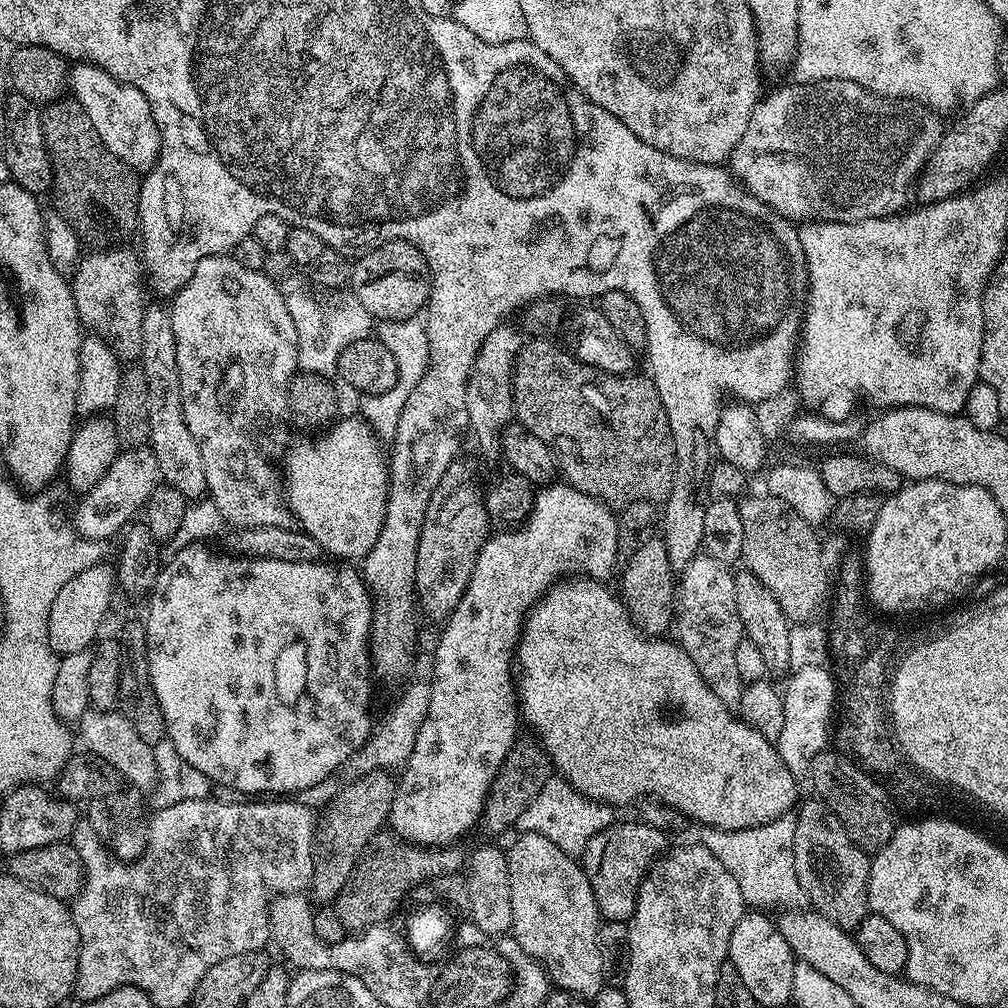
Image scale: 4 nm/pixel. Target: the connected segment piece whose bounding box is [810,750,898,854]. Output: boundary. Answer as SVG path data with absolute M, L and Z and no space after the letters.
M825 750L812 759L811 780L816 787L815 795L843 822L848 835L861 850L875 854L879 848L886 846L886 842L890 842L898 827L898 808L875 776L839 751Z

